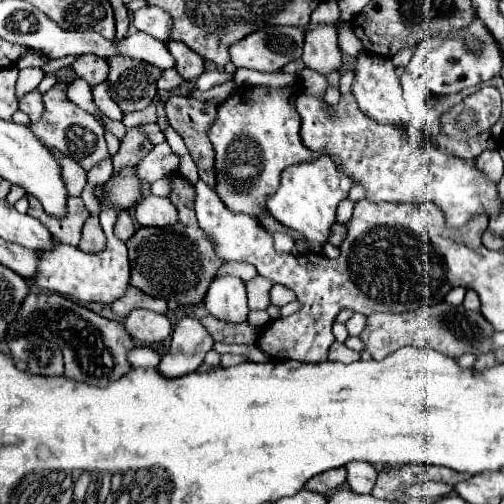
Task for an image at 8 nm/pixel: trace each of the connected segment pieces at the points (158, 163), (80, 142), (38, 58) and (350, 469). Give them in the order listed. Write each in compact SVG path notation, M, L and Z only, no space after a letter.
M167 142L157 144L145 158L143 162L137 166L137 176L141 182L153 184L155 180L159 180L163 174L167 174L169 170L175 168L175 164L179 164L179 156L175 156L169 148Z
M59 82L49 92L43 94L43 104L45 104L43 118L37 124L31 124L31 130L37 138L47 142L47 146L59 150L63 156L69 156L71 160L81 164L85 170L91 170L97 162L101 162L109 156L105 138L103 138L105 130L99 122L95 122L95 118L91 114L87 114L85 110L81 110L79 106L75 106L73 102L67 100L65 88L67 86L63 82Z
M27 52L23 58L19 58L17 68L27 68L27 66L35 66L35 68L43 68L43 64L47 62L47 58L39 52Z
M349 462L347 466L347 484L357 494L369 494L377 480L377 470L369 462Z

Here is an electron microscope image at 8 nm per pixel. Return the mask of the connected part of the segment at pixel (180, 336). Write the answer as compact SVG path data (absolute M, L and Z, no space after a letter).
M187 316L177 322L173 334L171 334L171 346L167 356L159 362L159 372L167 378L185 376L187 372L197 370L205 354L213 348L211 334L201 326L201 322L195 317Z

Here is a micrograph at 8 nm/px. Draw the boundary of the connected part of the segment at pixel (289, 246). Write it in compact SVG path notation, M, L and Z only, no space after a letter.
M275 232L275 234L273 234L273 238L275 238L275 250L285 252L285 254L293 250L295 240L293 240L293 236L291 236L291 234L287 234L287 232Z

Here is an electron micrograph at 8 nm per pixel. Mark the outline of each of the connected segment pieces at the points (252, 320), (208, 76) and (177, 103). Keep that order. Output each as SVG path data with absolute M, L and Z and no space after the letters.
M256 310L250 312L249 316L247 317L247 322L254 327L258 327L258 325L261 327L266 322L268 324L270 319L269 314L265 310Z
M211 70L211 72L203 72L199 78L197 78L197 88L199 90L209 90L213 86L219 86L223 82L229 82L233 80L235 74L229 74L229 72L223 72L223 70Z
M171 96L165 104L169 124L173 130L183 136L187 150L197 164L199 178L207 182L211 188L215 186L213 160L215 152L207 138L207 128L215 120L217 106L211 102L199 102L189 96Z

